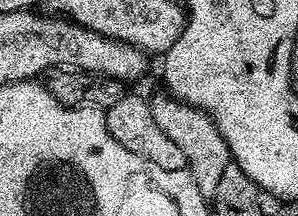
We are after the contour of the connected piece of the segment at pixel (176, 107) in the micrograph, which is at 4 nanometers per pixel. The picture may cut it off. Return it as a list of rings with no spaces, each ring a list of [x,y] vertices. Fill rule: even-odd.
[[[170,94],[162,95],[150,97],[153,118],[157,121],[157,126],[161,126],[161,130],[165,130],[165,134],[169,134],[169,138],[173,138],[177,146],[181,146],[181,151],[187,159],[186,171],[191,173],[193,182],[197,182],[197,190],[201,190],[201,194],[209,198],[217,190],[225,166],[233,162],[229,146],[225,138],[221,138],[221,130],[217,130],[217,126],[200,108],[184,104]]]

